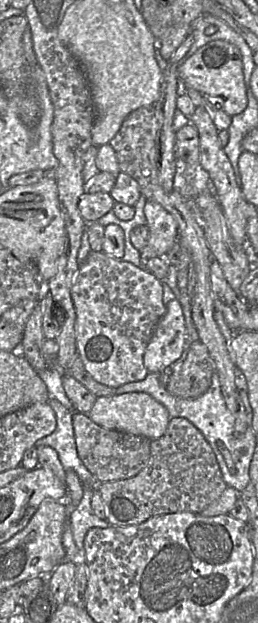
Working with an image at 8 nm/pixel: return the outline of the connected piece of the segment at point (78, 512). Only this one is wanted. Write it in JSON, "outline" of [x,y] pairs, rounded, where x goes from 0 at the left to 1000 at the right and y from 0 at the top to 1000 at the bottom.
{"outline":[[[329,780],[318,801],[302,811],[287,817],[264,814],[264,838],[240,857],[240,873],[252,883],[248,900],[287,900],[295,907],[318,904],[326,865],[341,851],[360,846],[415,848],[426,843],[411,835],[376,830],[353,817],[353,798],[368,787],[372,785]]]}

